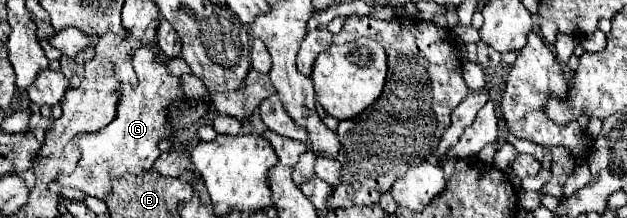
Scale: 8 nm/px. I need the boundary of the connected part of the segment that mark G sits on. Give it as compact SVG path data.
M145 45L139 47L133 55L133 67L139 79L137 87L127 89L127 85L119 87L119 103L117 103L117 117L111 125L107 125L103 131L97 131L95 135L75 135L73 143L81 151L81 159L73 173L59 175L57 181L61 185L69 185L73 189L79 189L87 195L105 199L111 191L109 177L119 177L125 173L143 175L149 171L155 163L155 159L161 155L157 143L161 139L171 139L173 131L167 127L167 103L171 99L179 97L181 91L181 77L175 77L169 71L169 57L165 57L157 47Z

